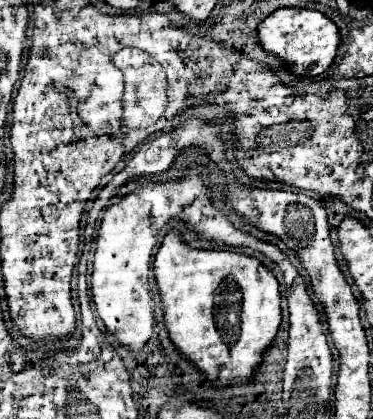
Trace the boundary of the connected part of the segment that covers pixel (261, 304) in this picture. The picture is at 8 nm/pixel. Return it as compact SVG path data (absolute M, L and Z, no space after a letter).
M168 230L154 260L156 282L160 288L166 328L174 346L204 372L216 386L228 386L234 380L250 380L262 360L266 346L276 338L280 326L280 286L276 276L258 258L232 250L200 250L184 242L178 230Z

